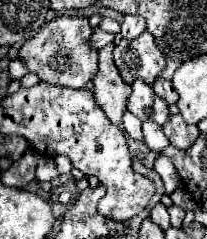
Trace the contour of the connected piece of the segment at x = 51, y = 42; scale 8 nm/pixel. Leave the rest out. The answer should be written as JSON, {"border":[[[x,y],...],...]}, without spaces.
{"border":[[[58,16],[50,20],[44,28],[36,32],[30,40],[20,48],[20,58],[26,62],[28,70],[38,74],[40,80],[48,84],[68,86],[68,88],[84,88],[88,80],[94,78],[98,70],[98,52],[88,46],[92,28],[88,18],[84,16]]]}

